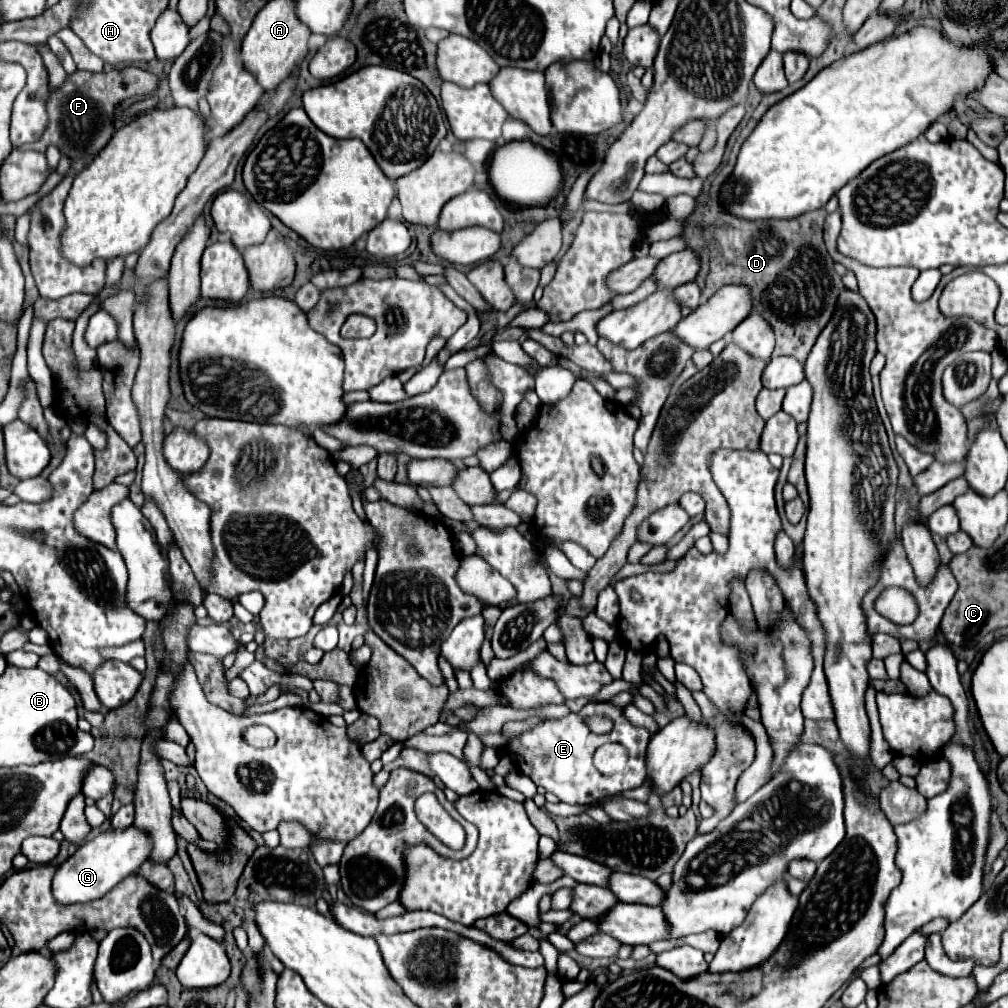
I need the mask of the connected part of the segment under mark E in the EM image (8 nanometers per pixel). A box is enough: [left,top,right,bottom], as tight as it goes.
[482,703,650,805]

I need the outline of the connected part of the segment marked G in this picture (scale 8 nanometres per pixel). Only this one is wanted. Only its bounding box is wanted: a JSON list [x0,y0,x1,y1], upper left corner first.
[52,825,152,905]

